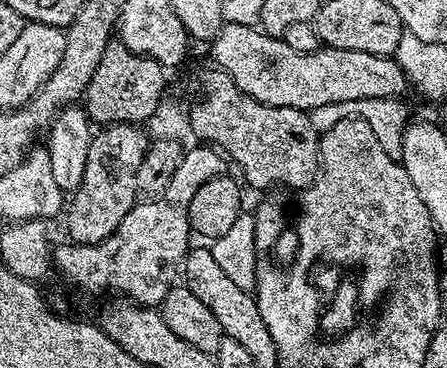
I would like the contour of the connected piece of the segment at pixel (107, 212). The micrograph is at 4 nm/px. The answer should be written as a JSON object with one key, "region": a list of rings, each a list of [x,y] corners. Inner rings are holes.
{"region":[[[133,128],[121,131],[98,131],[90,138],[88,163],[84,163],[84,179],[79,188],[73,190],[64,209],[69,240],[75,245],[95,245],[108,239],[120,227],[124,215],[136,203],[136,171],[144,159],[148,140]]]}

